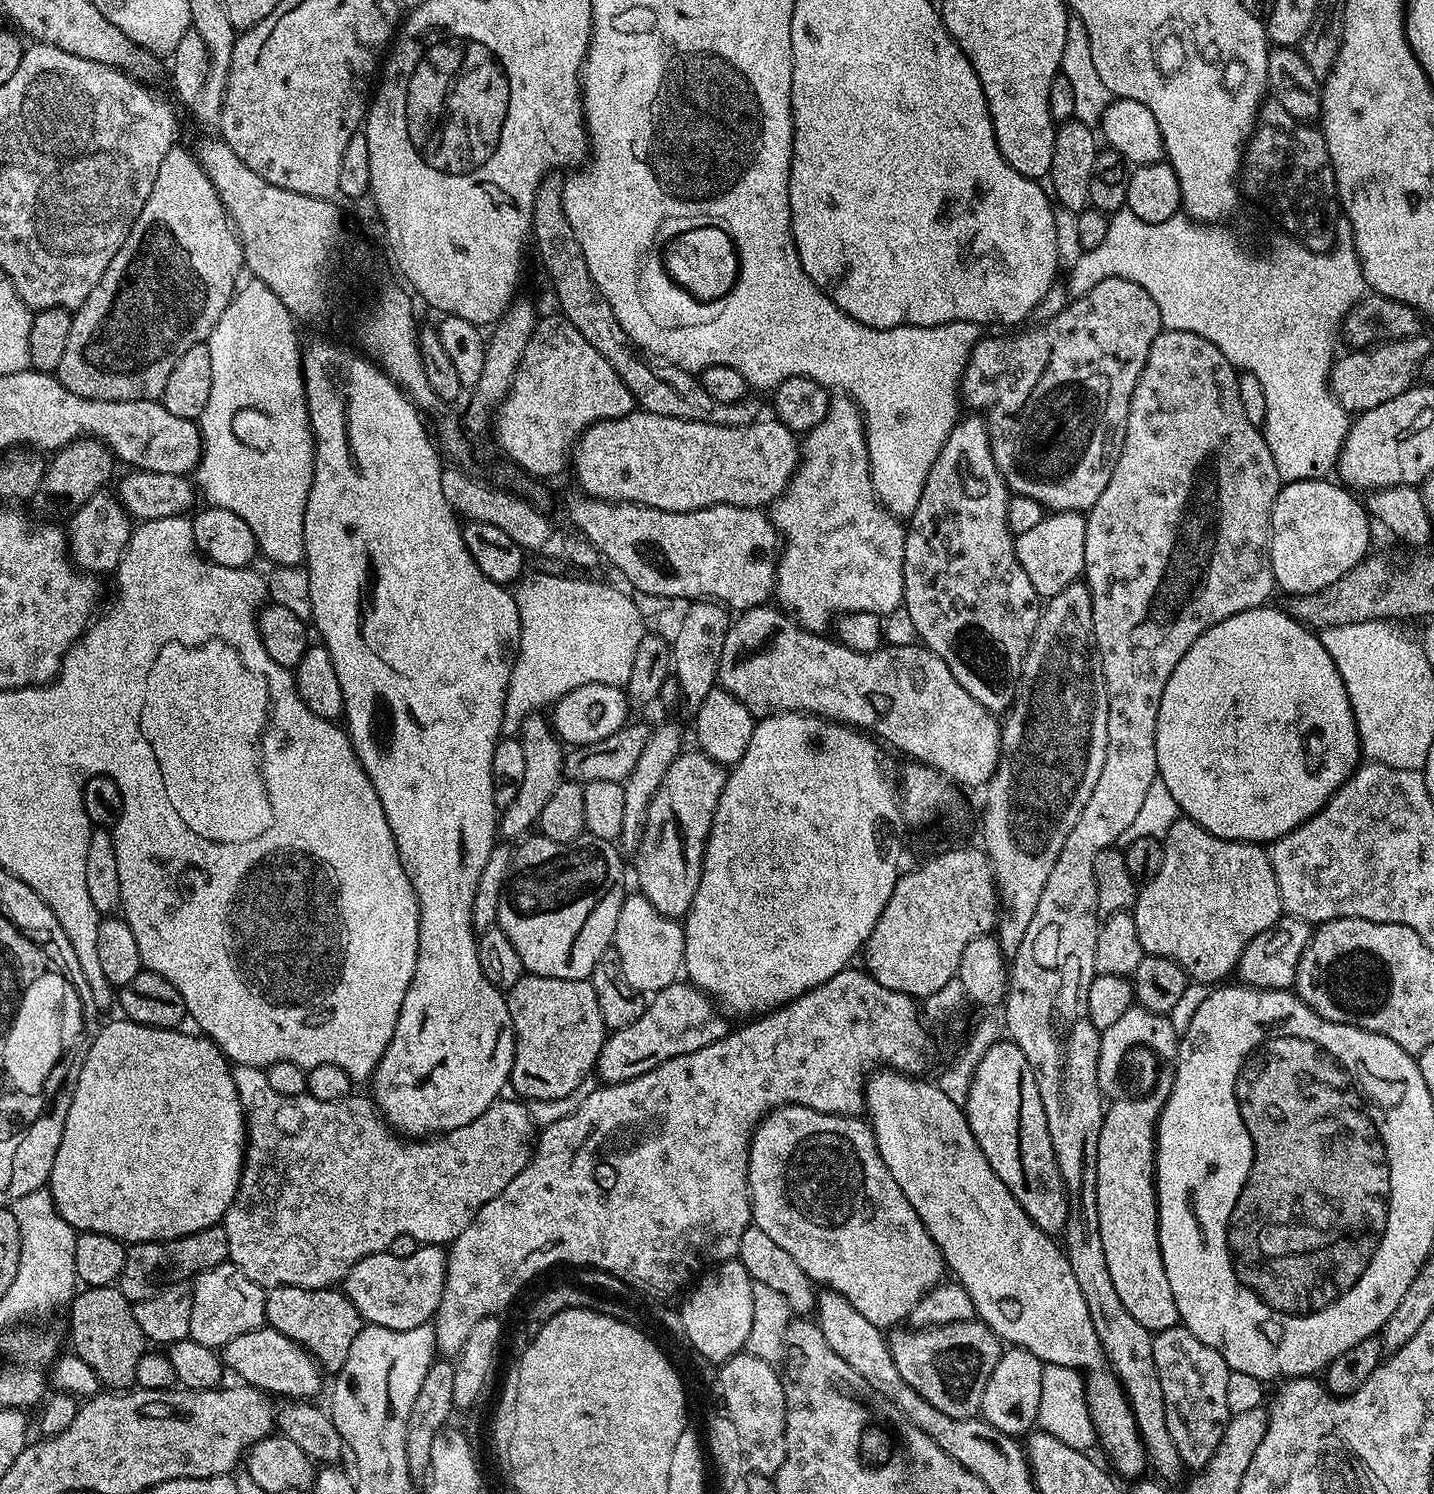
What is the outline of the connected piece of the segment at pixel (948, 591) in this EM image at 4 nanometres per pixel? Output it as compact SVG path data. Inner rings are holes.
M968 414L965 420L964 417L957 419L934 462L934 466L930 466L930 474L926 486L922 490L922 498L918 498L916 512L907 521L904 533L903 607L908 608L908 620L912 623L913 630L921 636L919 639L922 641L923 647L930 649L938 658L942 658L942 662L946 662L946 666L950 666L950 674L954 674L954 678L958 678L962 690L966 690L966 694L970 694L970 698L977 700L983 708L993 714L1000 714L1011 708L1012 701L1016 699L1020 686L1020 675L1024 669L1024 655L1028 652L1030 638L1034 634L1036 624L1040 621L1042 611L1041 597L1036 595L1034 586L1030 586L1030 578L1026 578L1026 570L1022 570L1022 566L1018 562L1014 537L1006 522L1009 495L1008 484L1002 478L1002 474L994 462L992 439L988 436L987 424L979 415Z

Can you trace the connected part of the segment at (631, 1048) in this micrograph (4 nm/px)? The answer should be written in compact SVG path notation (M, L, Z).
M677 982L666 986L647 1001L638 1022L630 1022L630 1026L615 1029L605 1039L596 1059L595 1075L600 1075L604 1084L621 1084L630 1078L638 1078L662 1066L662 1062L670 1058L678 1058L682 1054L690 1054L694 1050L702 1050L702 1046L718 1042L730 1031L727 1022L729 1023L718 1011L712 997L695 984Z

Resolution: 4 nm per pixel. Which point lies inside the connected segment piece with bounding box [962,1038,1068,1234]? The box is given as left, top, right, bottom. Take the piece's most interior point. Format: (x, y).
(1005, 1113)

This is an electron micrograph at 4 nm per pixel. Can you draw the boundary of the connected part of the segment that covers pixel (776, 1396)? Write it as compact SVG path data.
M741 1350L723 1361L718 1372L724 1377L725 1396L728 1396L728 1406L736 1421L736 1428L739 1428L744 1440L756 1440L756 1444L764 1444L764 1452L768 1452L764 1460L768 1460L768 1464L760 1464L760 1468L764 1468L764 1472L771 1472L775 1477L776 1471L782 1466L786 1450L786 1398L781 1373L772 1368L775 1367L769 1361Z

